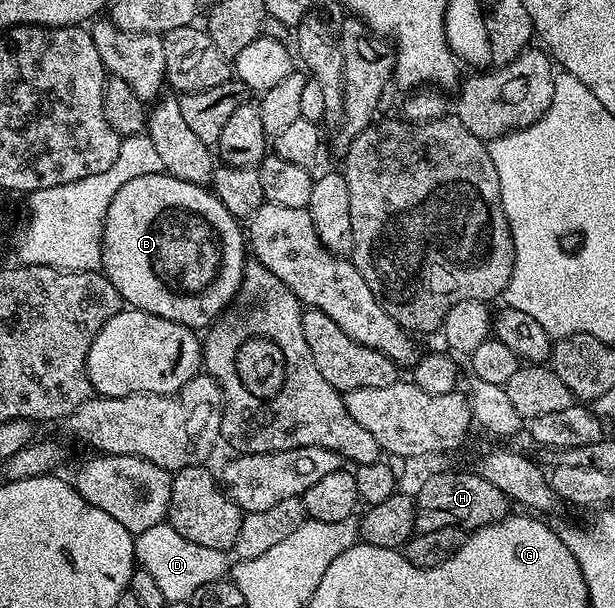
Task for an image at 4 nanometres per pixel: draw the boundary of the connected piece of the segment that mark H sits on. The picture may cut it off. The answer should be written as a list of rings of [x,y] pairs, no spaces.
[[[444,470],[441,474],[432,474],[421,484],[420,491],[415,491],[417,531],[434,532],[438,528],[462,526],[471,532],[478,526],[488,526],[508,517],[509,498],[499,488],[494,488],[490,480],[468,470]]]

